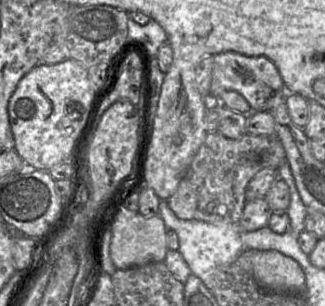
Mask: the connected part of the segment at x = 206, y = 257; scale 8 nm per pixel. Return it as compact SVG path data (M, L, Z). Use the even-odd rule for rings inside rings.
M160 200L159 216L167 229L173 229L178 236L179 249L167 250L164 263L172 275L181 283L185 283L191 274L202 280L210 290L213 286L213 274L217 269L223 269L245 250L239 225L211 224L200 220L183 220L170 209L166 200Z

